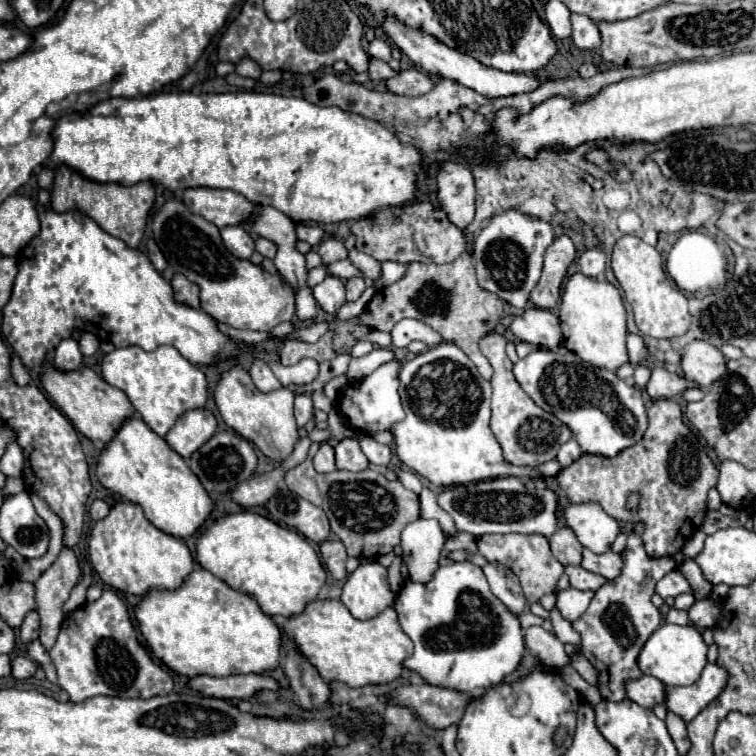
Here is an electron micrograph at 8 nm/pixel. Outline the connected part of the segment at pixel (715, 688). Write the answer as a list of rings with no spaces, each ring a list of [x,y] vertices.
[[[707,663],[697,683],[689,687],[667,687],[667,709],[689,723],[707,703],[721,695],[723,687],[727,687],[727,671],[719,663]]]

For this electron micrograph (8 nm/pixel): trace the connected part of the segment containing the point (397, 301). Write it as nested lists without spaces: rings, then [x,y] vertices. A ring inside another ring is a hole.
[[[465,251],[447,265],[409,263],[407,273],[397,283],[383,287],[383,293],[377,291],[373,299],[367,303],[367,307],[357,315],[357,319],[361,325],[377,331],[391,331],[393,325],[405,317],[417,319],[435,329],[443,337],[443,341],[455,343],[475,363],[477,371],[485,379],[491,379],[493,369],[485,359],[485,355],[479,351],[477,343],[483,335],[495,329],[501,315],[503,315],[503,301],[497,295],[479,289],[475,279],[473,259]],[[445,293],[447,293],[447,303],[445,303]]]

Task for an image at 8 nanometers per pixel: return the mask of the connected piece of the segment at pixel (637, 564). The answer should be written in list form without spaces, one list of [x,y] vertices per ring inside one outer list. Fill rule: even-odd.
[[[629,533],[623,561],[625,567],[621,575],[597,589],[589,609],[573,623],[575,631],[579,631],[581,635],[583,655],[599,671],[601,681],[597,683],[597,687],[607,701],[623,701],[627,697],[627,681],[639,679],[643,675],[637,665],[639,651],[643,649],[643,643],[651,637],[651,633],[661,625],[661,615],[659,609],[651,603],[651,595],[655,593],[655,583],[675,569],[675,561],[671,557],[647,557],[643,541],[637,533]]]

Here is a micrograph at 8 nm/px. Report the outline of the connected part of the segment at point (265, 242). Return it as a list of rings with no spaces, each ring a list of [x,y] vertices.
[[[259,237],[259,239],[255,241],[255,249],[257,249],[263,257],[267,257],[267,259],[273,259],[273,257],[275,257],[275,251],[277,251],[275,243],[269,241],[269,239],[263,239],[263,237]]]

